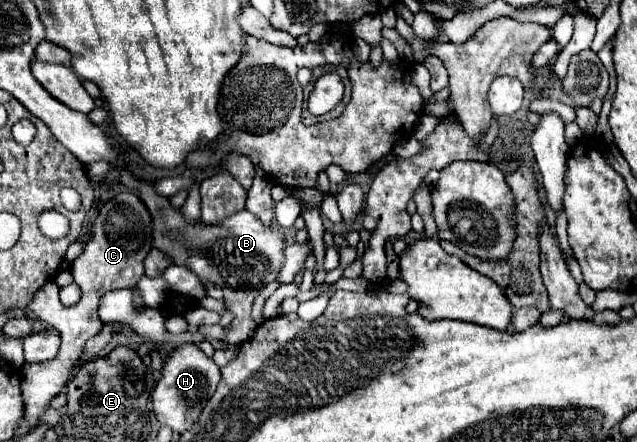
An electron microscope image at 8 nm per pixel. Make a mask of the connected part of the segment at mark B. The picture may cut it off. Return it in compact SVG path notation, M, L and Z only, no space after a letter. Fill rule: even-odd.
M120 169L120 175L122 175L120 183L138 193L138 197L148 205L148 211L152 213L154 245L162 253L166 253L176 265L186 265L198 277L208 279L224 289L228 315L224 315L220 321L220 325L224 325L226 329L220 341L230 345L242 345L244 341L248 341L256 329L256 321L250 315L252 303L264 285L274 283L278 279L280 267L284 263L284 249L286 249L284 229L262 225L262 221L246 209L234 213L232 217L224 219L218 225L204 225L202 221L186 223L182 213L172 209L168 199L156 195L150 183L138 181L126 169Z

